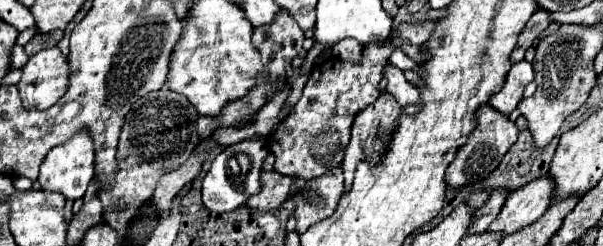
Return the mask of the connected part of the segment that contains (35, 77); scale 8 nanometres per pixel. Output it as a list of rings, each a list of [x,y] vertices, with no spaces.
[[[55,46],[31,56],[23,68],[23,78],[17,84],[17,88],[21,92],[21,100],[23,100],[25,110],[47,110],[47,108],[51,108],[69,88],[69,62],[67,62],[67,58]]]

